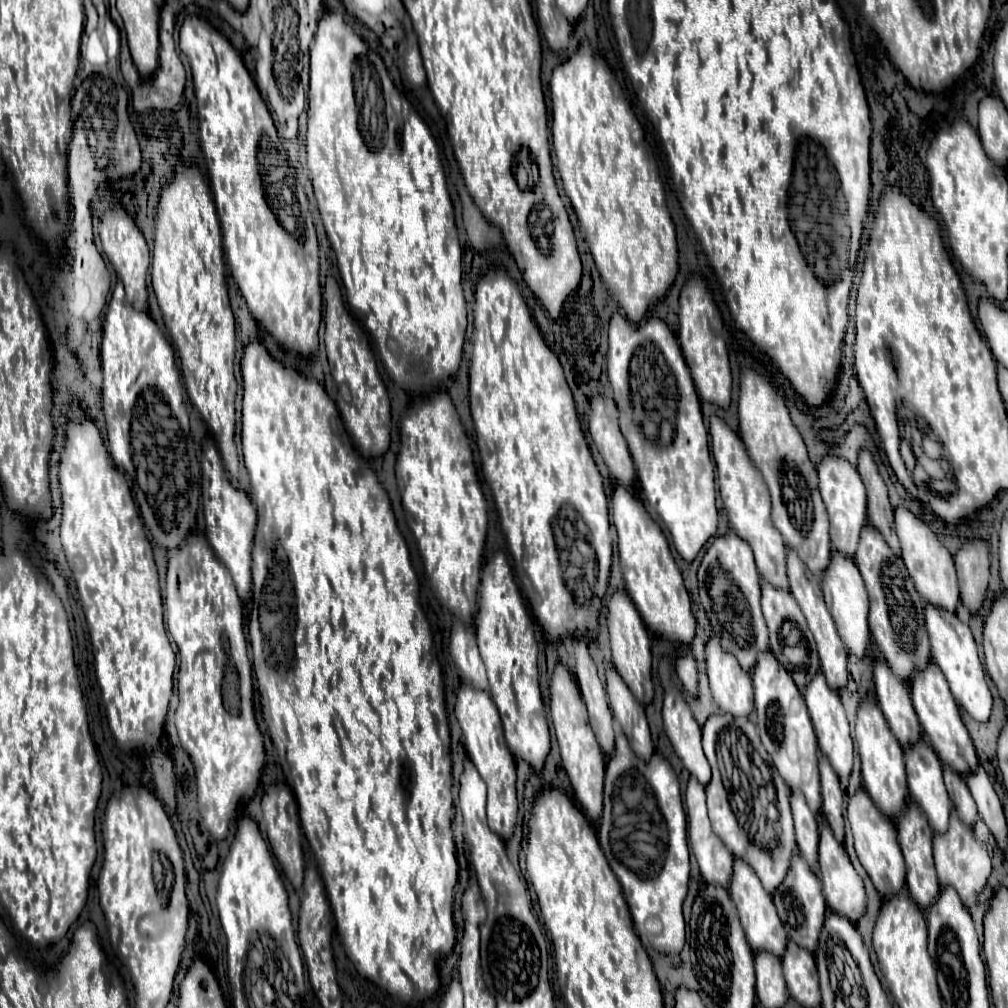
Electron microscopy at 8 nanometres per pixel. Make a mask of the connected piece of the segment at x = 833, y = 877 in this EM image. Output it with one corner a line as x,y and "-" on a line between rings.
820,819
820,851
818,851
818,873
820,879
824,883
824,899
828,903
828,907
832,911
838,911
842,915
846,915
850,921
858,921
864,915
866,909
866,891
864,891
864,883
862,877
856,873
852,861
848,859
848,853
844,851
842,843
836,841
830,825
826,823
826,819

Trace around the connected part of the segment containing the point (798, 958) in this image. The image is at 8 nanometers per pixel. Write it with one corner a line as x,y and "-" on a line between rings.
790,941
782,957
782,965
790,995
804,1007
818,1007
820,985
818,985
818,969
812,953

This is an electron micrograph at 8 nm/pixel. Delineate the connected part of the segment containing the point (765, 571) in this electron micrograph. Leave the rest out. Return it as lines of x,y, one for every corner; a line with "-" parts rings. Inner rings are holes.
716,415
710,419
710,435
712,435
712,455
716,461
716,483
720,487
720,495
728,511
730,527
736,531
738,537
742,537
752,547
760,577
778,589
788,589
786,547
780,531
772,523
772,501
768,487
762,479
762,473
752,463
740,435

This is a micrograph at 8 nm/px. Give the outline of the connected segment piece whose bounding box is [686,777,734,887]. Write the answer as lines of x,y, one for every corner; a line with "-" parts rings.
690,777
688,789
686,789
686,815
688,815
688,841
690,841
690,851
694,853
700,873
706,883
718,883
722,887
728,887
730,875
732,875
732,863
734,855
730,849
718,839
718,835
712,831
712,823
708,817
708,807
706,807
706,789
698,783
698,779

